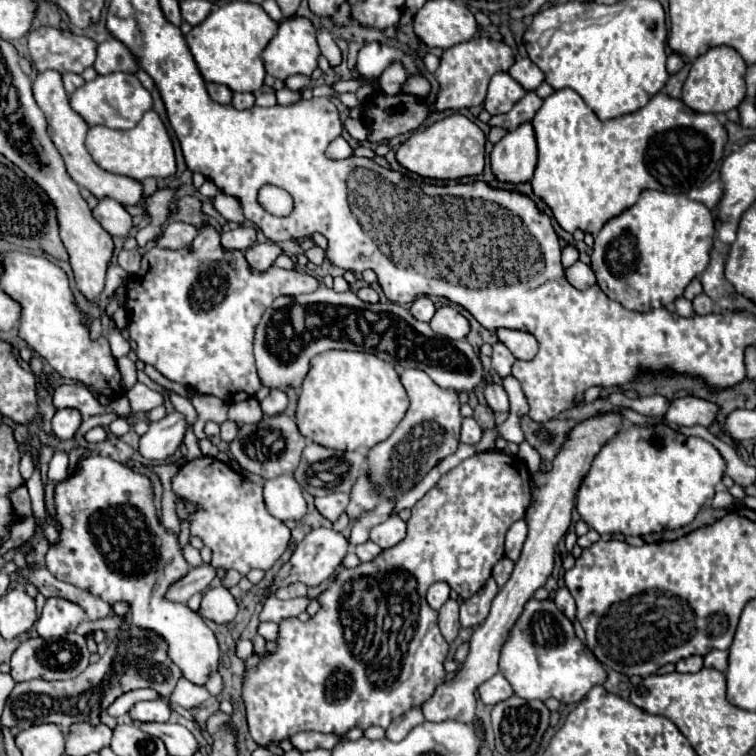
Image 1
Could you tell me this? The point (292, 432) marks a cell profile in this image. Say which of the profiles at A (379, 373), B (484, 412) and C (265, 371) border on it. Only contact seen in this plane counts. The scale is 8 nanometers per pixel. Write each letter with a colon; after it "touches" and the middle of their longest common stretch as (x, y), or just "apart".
A: touches (298, 428)
B: apart
C: apart

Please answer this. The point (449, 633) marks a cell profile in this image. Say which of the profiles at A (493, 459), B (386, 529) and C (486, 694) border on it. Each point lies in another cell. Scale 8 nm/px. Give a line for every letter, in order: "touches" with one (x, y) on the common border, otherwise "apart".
A: touches (439, 629)
B: apart
C: apart

